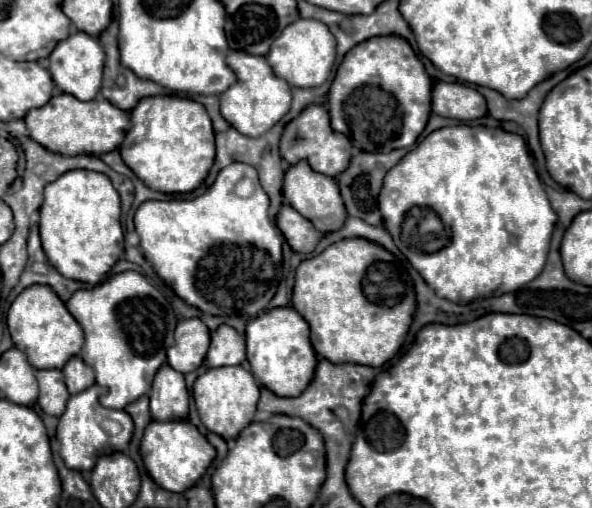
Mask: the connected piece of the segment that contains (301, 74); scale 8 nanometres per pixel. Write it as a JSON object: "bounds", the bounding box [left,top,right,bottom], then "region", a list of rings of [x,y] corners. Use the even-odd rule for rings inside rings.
{"bounds":[265,19,335,87],"region":[[[297,19],[271,43],[271,51],[265,59],[275,75],[287,79],[291,87],[319,87],[329,79],[335,63],[335,37],[329,27],[317,19]]]}

